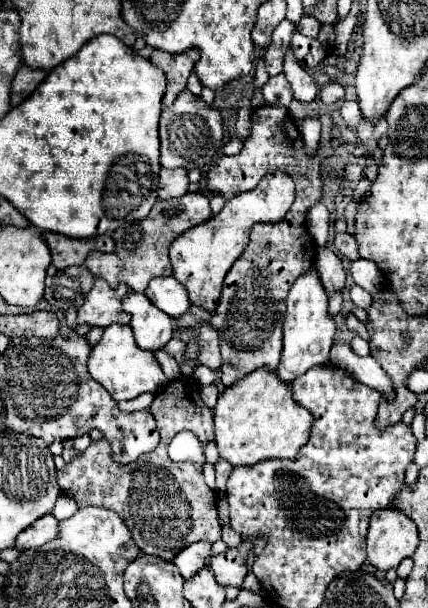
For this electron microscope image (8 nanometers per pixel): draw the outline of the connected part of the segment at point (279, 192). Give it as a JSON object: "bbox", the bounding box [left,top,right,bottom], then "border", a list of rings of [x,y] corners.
{"bbox":[169,171,295,313],"border":[[[283,171],[267,173],[259,185],[251,191],[239,193],[231,201],[225,203],[219,215],[213,215],[211,221],[205,225],[197,225],[177,237],[169,249],[169,257],[173,263],[173,277],[187,289],[191,305],[203,307],[205,311],[213,313],[217,301],[221,297],[221,287],[227,271],[243,253],[249,241],[249,229],[255,223],[277,223],[283,221],[287,211],[295,201],[295,185],[293,179]]]}

